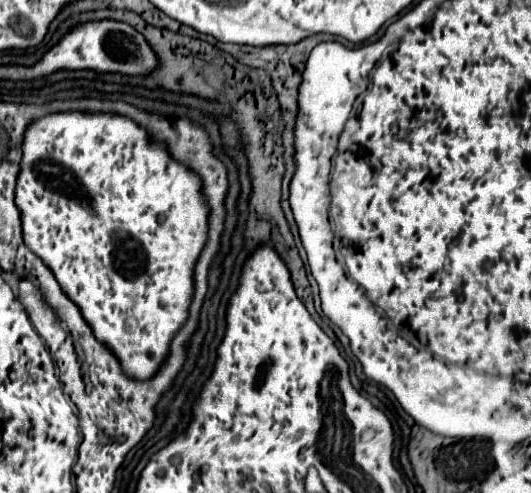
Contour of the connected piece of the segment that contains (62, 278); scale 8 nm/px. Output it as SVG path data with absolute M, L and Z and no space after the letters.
M62 112L34 120L24 134L24 156L22 156L22 172L18 176L16 186L16 204L22 212L22 230L26 246L38 254L54 272L56 280L62 284L64 292L80 306L86 322L92 326L96 338L106 344L122 362L124 372L134 380L146 380L154 376L164 358L168 356L170 340L178 332L178 328L188 318L188 306L194 294L194 264L206 244L208 230L208 204L202 194L200 178L192 170L180 166L162 144L154 144L148 140L146 130L142 130L130 118L118 114L88 114L88 112Z

